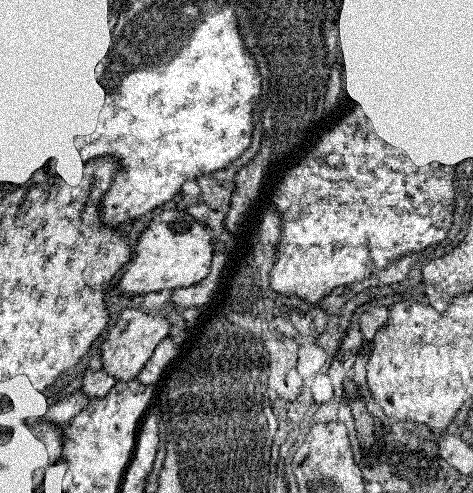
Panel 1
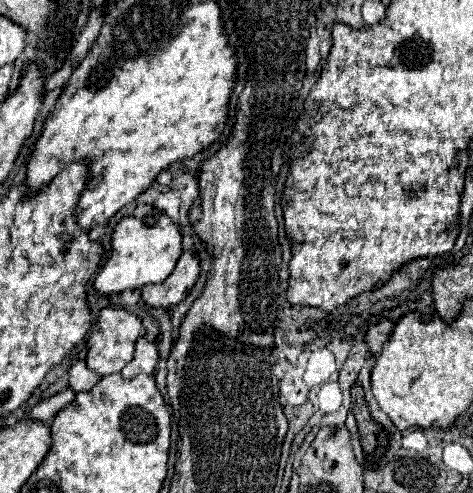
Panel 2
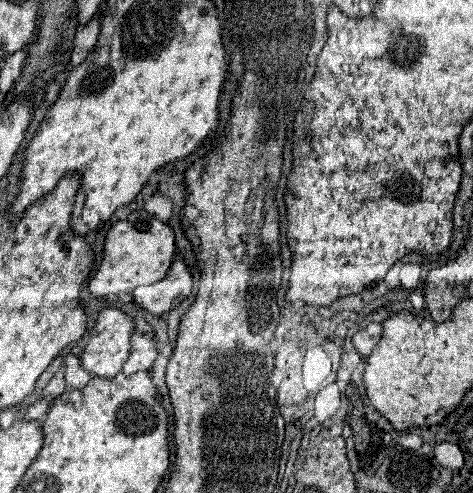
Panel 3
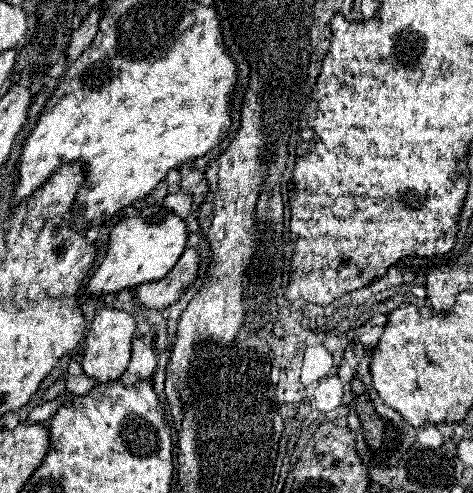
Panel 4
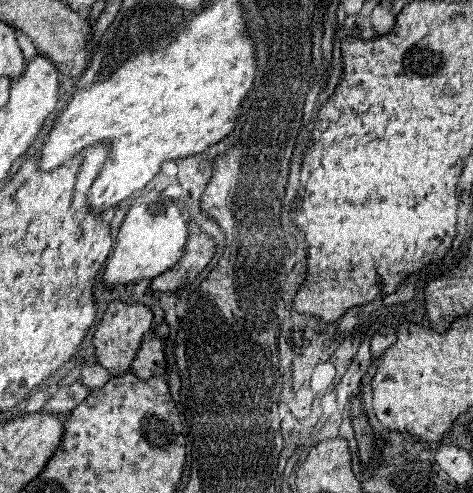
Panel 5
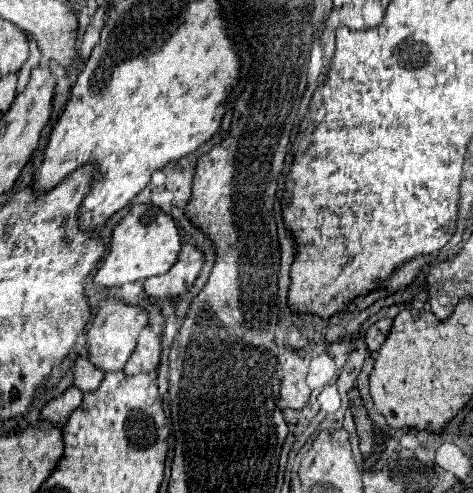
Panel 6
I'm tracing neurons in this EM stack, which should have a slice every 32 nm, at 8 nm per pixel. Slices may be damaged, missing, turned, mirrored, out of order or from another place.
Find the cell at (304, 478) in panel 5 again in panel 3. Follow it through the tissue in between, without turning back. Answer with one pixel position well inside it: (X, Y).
(324, 487)

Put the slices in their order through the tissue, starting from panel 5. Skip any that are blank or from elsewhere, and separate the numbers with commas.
5, 1, 6, 2, 4, 3

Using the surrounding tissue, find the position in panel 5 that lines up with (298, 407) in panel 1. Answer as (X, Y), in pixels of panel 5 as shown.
(304, 424)

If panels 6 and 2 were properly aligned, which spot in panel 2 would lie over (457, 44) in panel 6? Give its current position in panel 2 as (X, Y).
(465, 44)

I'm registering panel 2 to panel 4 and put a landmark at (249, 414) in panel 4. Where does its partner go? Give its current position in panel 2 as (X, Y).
(252, 409)

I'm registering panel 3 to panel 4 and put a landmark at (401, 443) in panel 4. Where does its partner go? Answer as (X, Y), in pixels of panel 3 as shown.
(385, 448)

